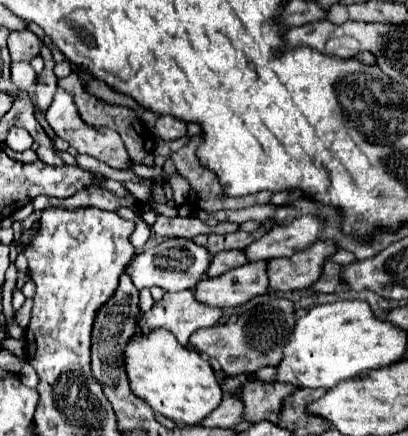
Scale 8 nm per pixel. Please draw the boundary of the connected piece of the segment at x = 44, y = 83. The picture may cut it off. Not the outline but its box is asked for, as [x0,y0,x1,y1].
[36,44,58,112]

